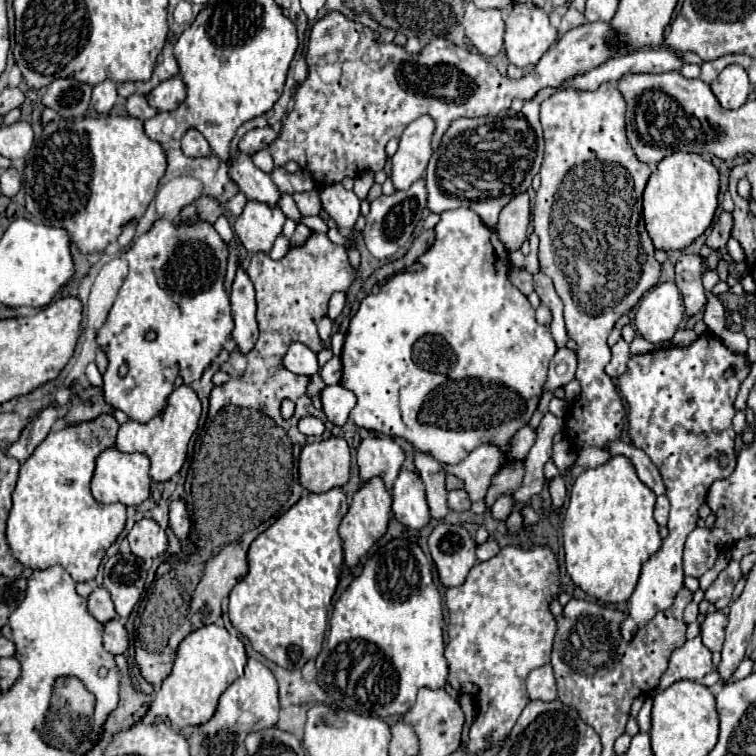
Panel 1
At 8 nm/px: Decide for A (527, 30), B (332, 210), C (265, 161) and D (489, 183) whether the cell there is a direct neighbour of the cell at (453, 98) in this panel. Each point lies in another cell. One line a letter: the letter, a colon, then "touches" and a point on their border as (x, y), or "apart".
A: touches (544, 53)
B: touches (330, 183)
C: touches (272, 157)
D: touches (457, 119)

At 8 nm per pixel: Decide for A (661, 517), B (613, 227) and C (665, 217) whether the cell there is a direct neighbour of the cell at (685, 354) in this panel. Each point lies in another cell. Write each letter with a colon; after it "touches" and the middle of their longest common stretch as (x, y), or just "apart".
A: touches (669, 509)
B: touches (622, 400)
C: apart

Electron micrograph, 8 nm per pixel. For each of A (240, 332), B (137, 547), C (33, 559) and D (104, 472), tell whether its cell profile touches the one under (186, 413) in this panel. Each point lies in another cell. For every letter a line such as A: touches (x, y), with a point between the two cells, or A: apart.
A: apart
B: apart
C: touches (116, 436)
D: touches (141, 453)

